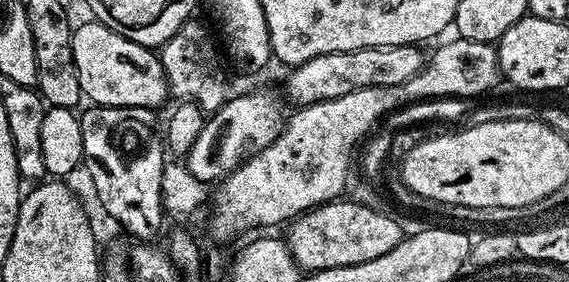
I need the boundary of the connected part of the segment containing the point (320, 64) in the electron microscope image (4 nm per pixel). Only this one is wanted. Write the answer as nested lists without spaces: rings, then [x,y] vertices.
[[[403,44],[389,48],[363,48],[318,54],[318,58],[310,58],[310,62],[297,64],[289,71],[292,73],[289,74],[284,88],[282,87],[282,92],[289,105],[303,106],[330,98],[342,98],[342,94],[350,94],[363,88],[398,86],[406,82],[406,78],[414,78],[414,74],[418,74],[418,70],[424,65],[426,56],[420,51],[415,44]]]

